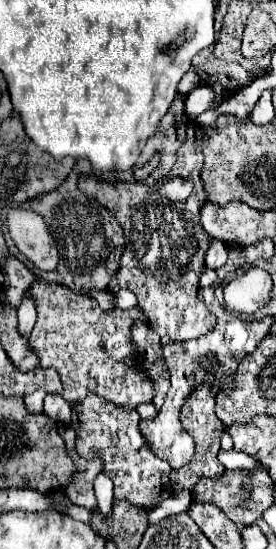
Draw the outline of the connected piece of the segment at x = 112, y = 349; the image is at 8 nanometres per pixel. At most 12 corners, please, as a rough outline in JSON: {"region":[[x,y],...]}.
{"region":[[33,283],[29,335],[75,407],[151,403],[133,323],[93,297]]}

